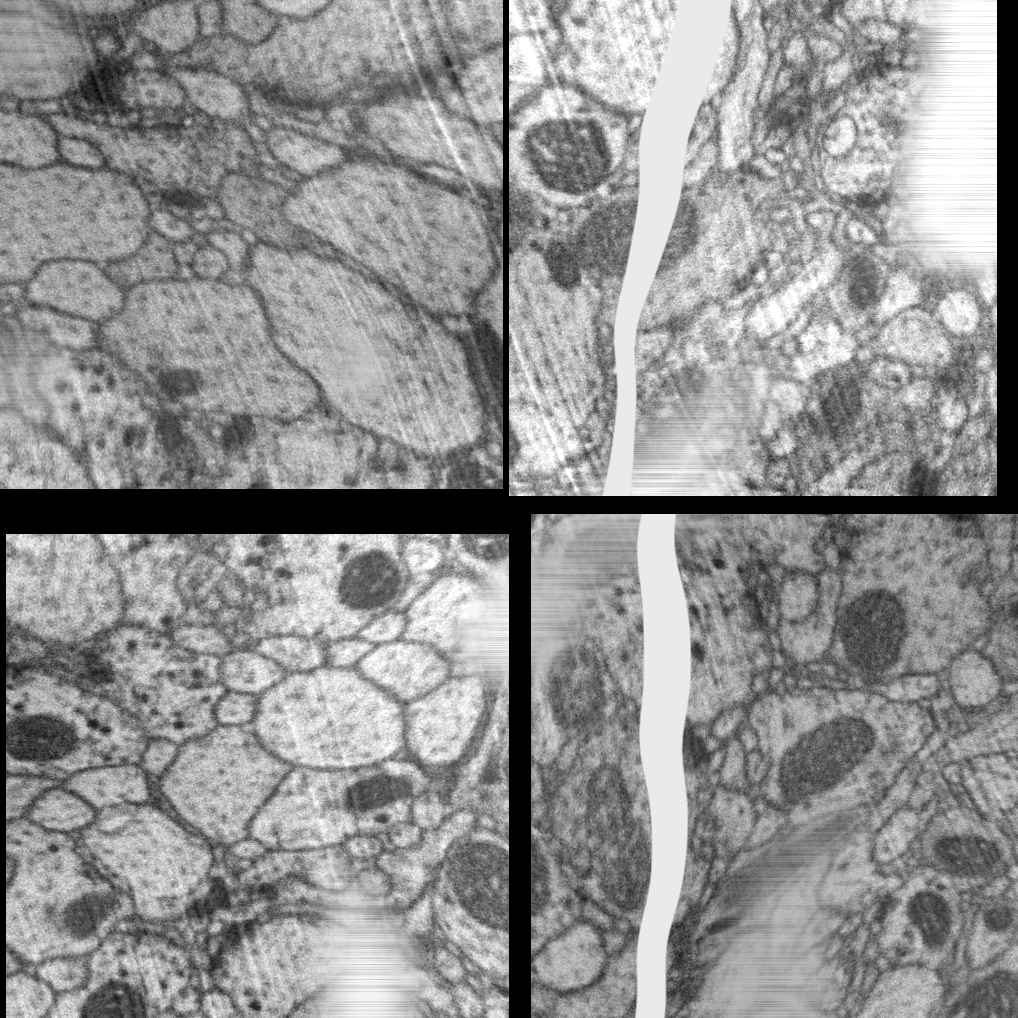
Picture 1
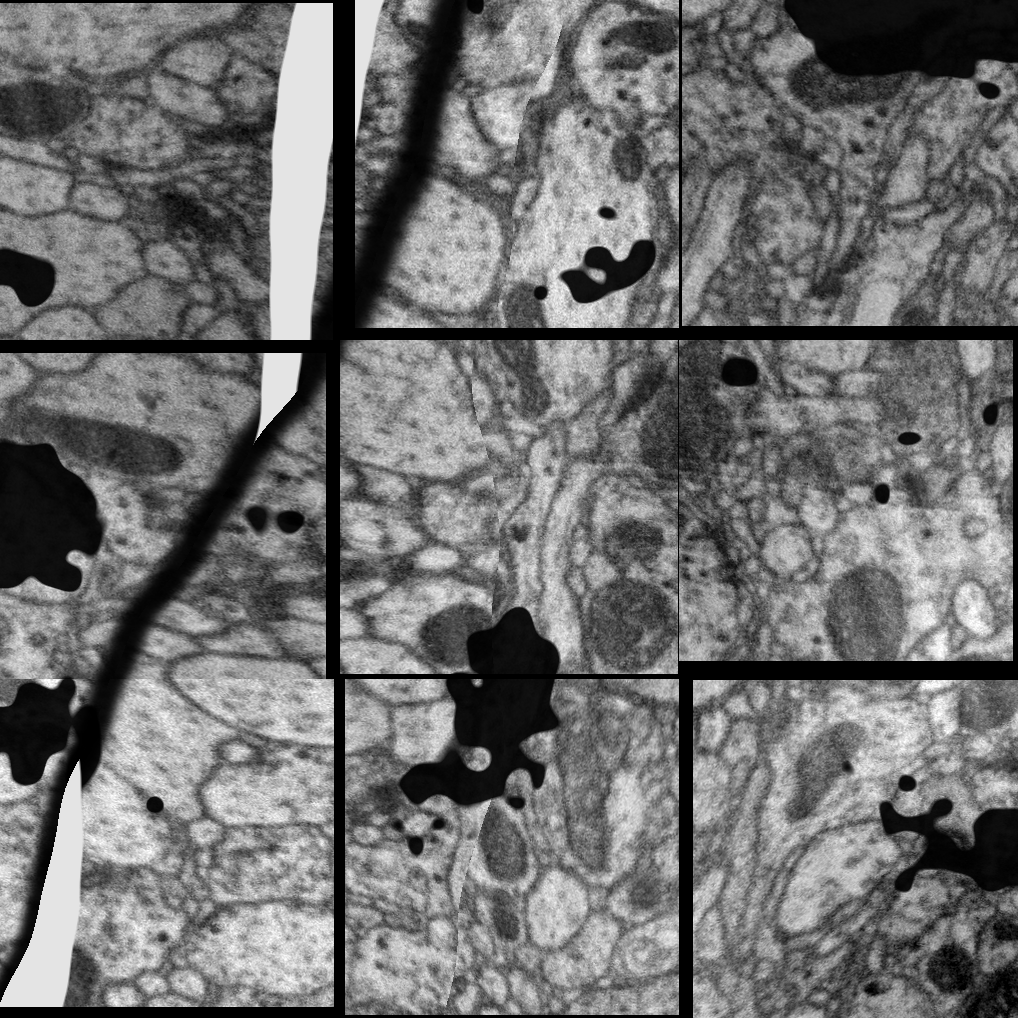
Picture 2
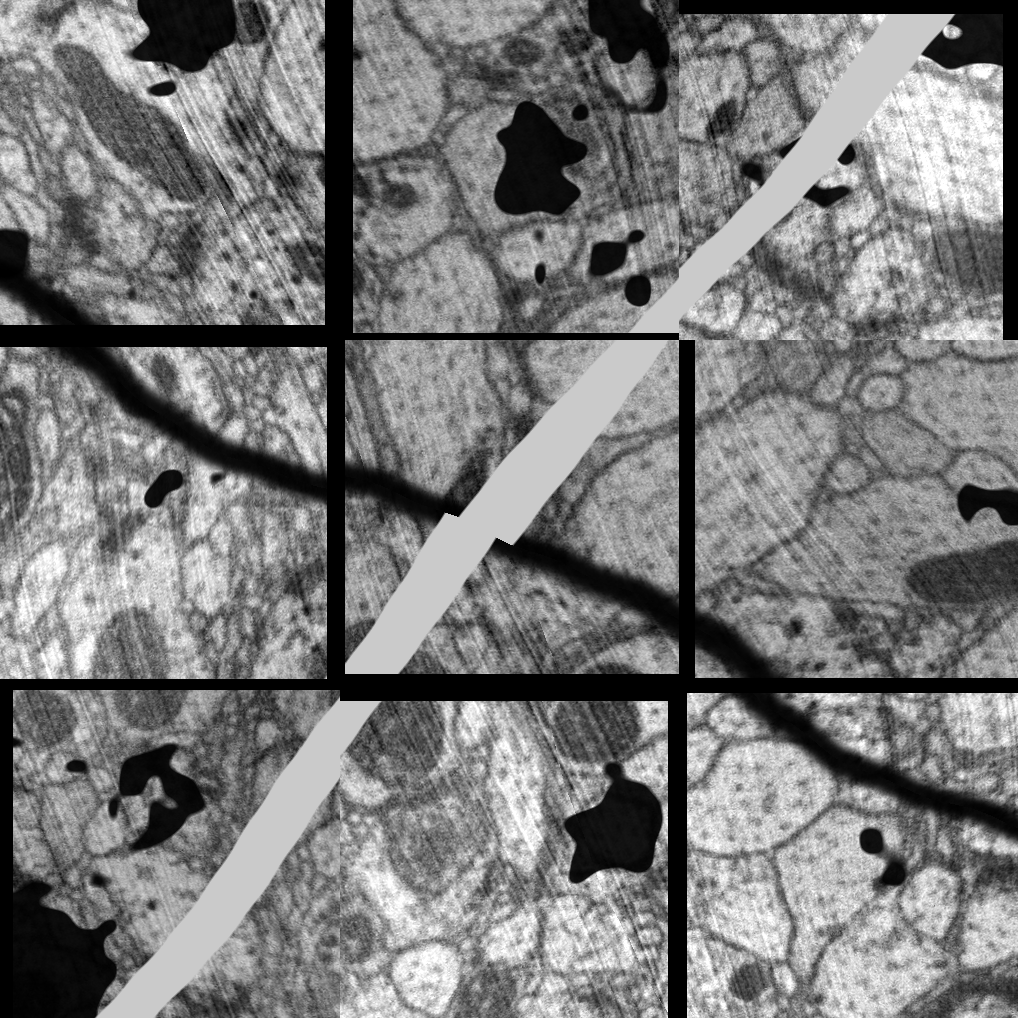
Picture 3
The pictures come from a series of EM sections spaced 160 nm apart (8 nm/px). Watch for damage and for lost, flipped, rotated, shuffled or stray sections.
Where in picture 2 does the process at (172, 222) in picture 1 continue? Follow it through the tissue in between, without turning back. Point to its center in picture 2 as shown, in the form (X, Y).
(166, 261)

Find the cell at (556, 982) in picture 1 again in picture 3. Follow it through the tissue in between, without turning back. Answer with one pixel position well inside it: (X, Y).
(428, 975)

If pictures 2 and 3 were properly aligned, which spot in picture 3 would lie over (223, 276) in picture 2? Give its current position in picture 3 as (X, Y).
(820, 405)

